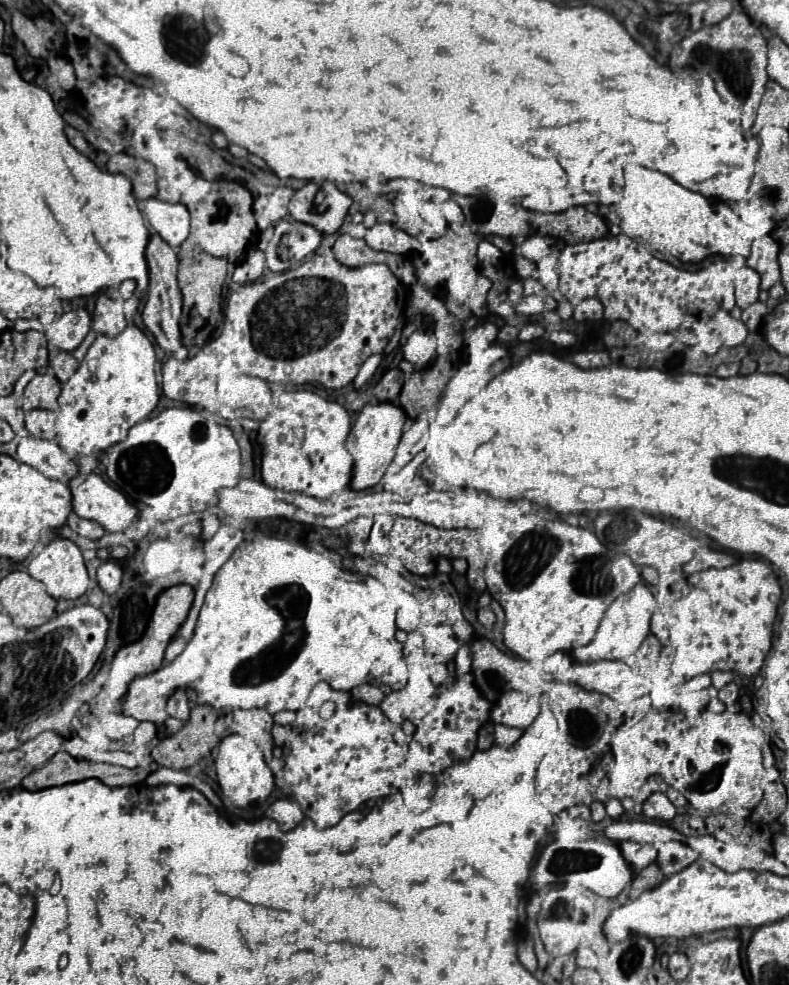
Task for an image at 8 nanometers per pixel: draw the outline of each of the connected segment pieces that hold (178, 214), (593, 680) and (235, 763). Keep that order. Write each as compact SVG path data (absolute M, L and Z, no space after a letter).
M148 198L142 210L152 232L158 232L164 242L178 248L190 234L190 212L184 204L170 204L158 198Z
M554 652L548 660L546 660L546 670L556 674L560 680L564 682L574 682L586 690L594 690L598 694L604 694L612 700L618 698L638 698L650 692L650 682L646 678L642 678L640 674L634 674L632 668L620 660L598 660L598 662L590 662L590 664L582 664L576 660L570 660L568 652Z
M232 734L232 736L226 736L218 744L214 768L216 768L216 776L218 776L218 784L222 788L222 794L228 796L236 806L248 806L250 802L266 800L274 788L272 770L264 762L260 748L256 744L244 740L242 736Z

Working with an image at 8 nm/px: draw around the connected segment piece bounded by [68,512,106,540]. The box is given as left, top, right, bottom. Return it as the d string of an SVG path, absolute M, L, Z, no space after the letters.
M74 512L68 516L68 526L78 532L80 536L86 536L86 538L92 538L92 540L98 540L106 534L106 530L100 526L100 524L94 524L92 520L84 520L84 518L78 518Z

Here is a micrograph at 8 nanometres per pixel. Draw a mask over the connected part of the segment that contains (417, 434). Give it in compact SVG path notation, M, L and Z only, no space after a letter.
M416 420L404 434L402 440L398 444L396 456L392 460L392 464L388 466L386 474L396 474L402 466L406 466L420 450L424 450L428 440L428 420Z

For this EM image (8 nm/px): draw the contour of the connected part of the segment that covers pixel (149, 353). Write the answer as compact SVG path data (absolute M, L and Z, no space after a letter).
M130 324L114 340L98 336L88 348L78 370L62 386L56 420L56 444L72 456L82 454L86 458L86 464L80 464L80 472L92 472L96 468L96 464L92 464L94 454L108 450L116 442L122 442L128 430L156 408L158 384L154 368L154 344L136 324Z

